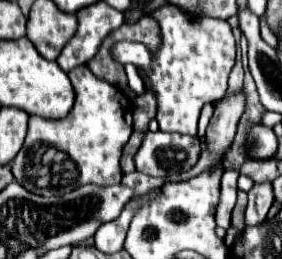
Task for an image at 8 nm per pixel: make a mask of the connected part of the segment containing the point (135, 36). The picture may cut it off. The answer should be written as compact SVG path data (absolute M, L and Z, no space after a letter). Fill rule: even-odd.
M140 17L132 25L124 23L114 33L122 33L122 39L128 39L128 41L140 41L152 51L156 51L160 47L160 43L162 43L160 27L158 27L158 23L152 17Z

